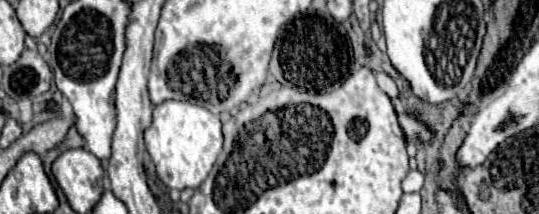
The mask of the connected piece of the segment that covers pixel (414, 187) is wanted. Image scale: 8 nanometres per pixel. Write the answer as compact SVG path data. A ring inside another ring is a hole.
M410 169L408 175L402 179L402 191L406 191L406 193L420 191L422 183L424 183L424 175L420 171L416 171L416 169Z

